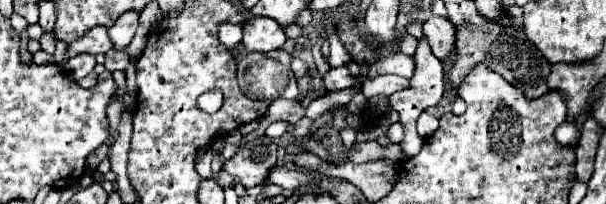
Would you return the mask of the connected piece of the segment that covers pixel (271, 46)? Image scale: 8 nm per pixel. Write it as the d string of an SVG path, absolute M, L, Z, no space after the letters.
M253 16L243 26L243 44L251 52L269 52L285 44L283 28L265 16Z

